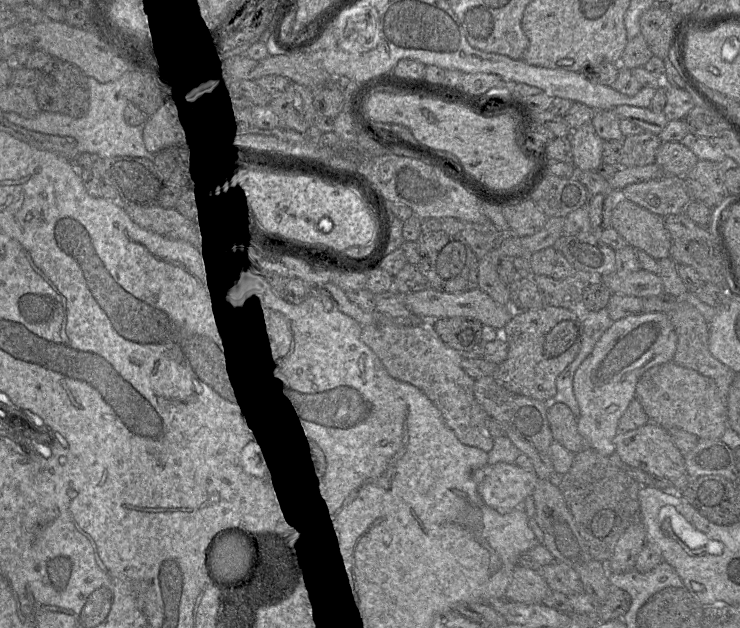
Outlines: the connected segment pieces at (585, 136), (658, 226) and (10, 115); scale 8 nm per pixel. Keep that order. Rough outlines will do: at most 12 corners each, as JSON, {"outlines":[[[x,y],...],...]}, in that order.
{"outlines":[[[591,122],[569,135],[578,172],[596,171],[603,143]],[[617,198],[611,227],[655,260],[671,257],[664,218]],[[88,77],[81,118],[2,112],[30,131],[73,138],[79,154],[143,157],[143,125],[131,126],[119,81]]]}

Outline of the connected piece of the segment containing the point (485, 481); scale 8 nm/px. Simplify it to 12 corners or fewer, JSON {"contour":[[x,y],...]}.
{"contour":[[515,464],[472,473],[483,502],[501,514],[531,496],[538,476]]}

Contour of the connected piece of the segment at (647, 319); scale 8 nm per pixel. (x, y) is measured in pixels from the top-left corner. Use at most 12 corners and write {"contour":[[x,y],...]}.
{"contour":[[662,312],[603,333],[573,377],[577,427],[606,457],[649,368],[671,362]]}

